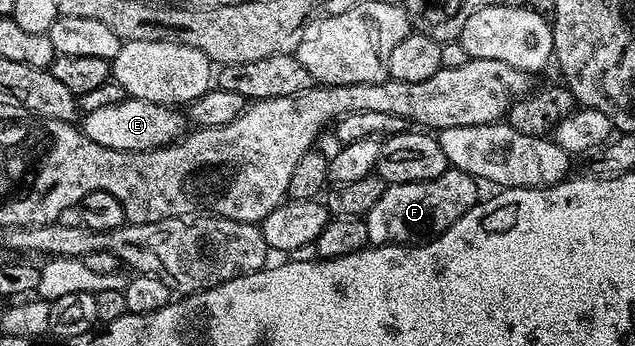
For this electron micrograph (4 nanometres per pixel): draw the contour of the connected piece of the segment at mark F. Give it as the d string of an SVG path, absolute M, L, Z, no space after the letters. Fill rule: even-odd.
M456 169L427 181L388 184L375 209L364 216L370 244L416 245L437 238L476 205L479 201L477 186L477 179Z

